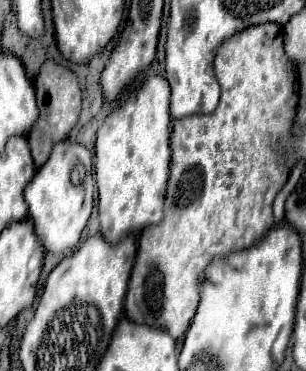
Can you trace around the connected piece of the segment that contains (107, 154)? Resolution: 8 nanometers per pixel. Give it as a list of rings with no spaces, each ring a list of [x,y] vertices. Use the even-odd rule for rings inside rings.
[[[160,75],[148,77],[138,87],[138,95],[128,97],[122,105],[112,109],[96,133],[94,179],[98,185],[100,233],[110,243],[118,243],[128,233],[140,233],[144,227],[162,219],[170,167],[168,139],[172,131],[168,99],[168,81]]]

